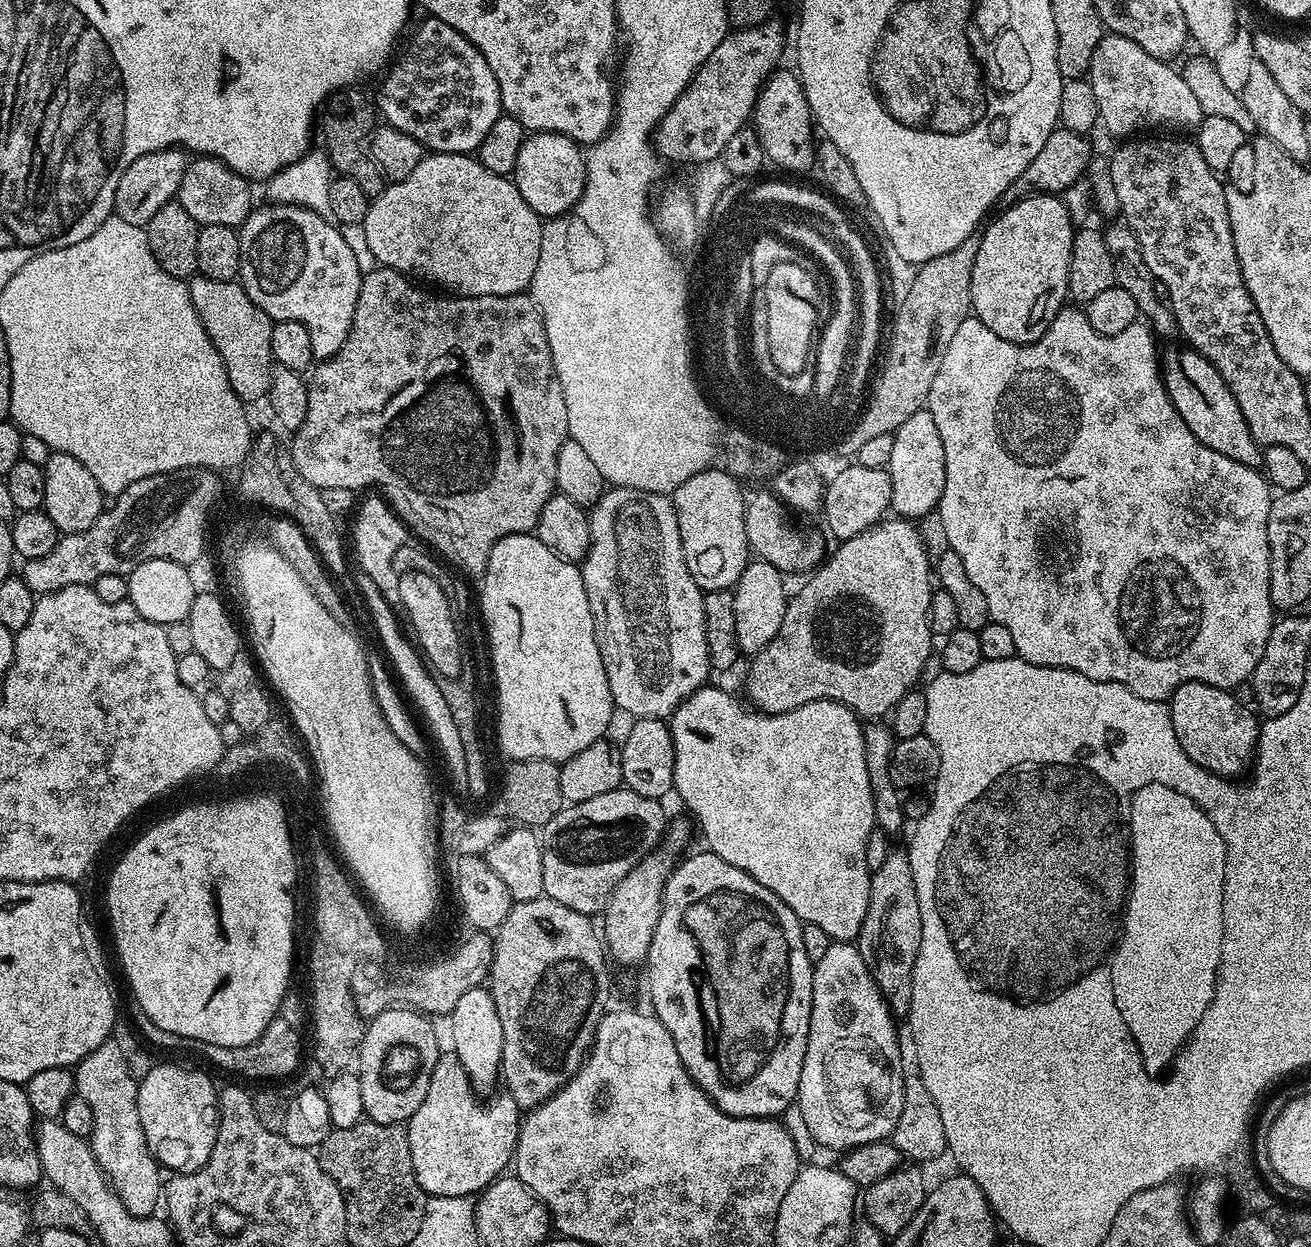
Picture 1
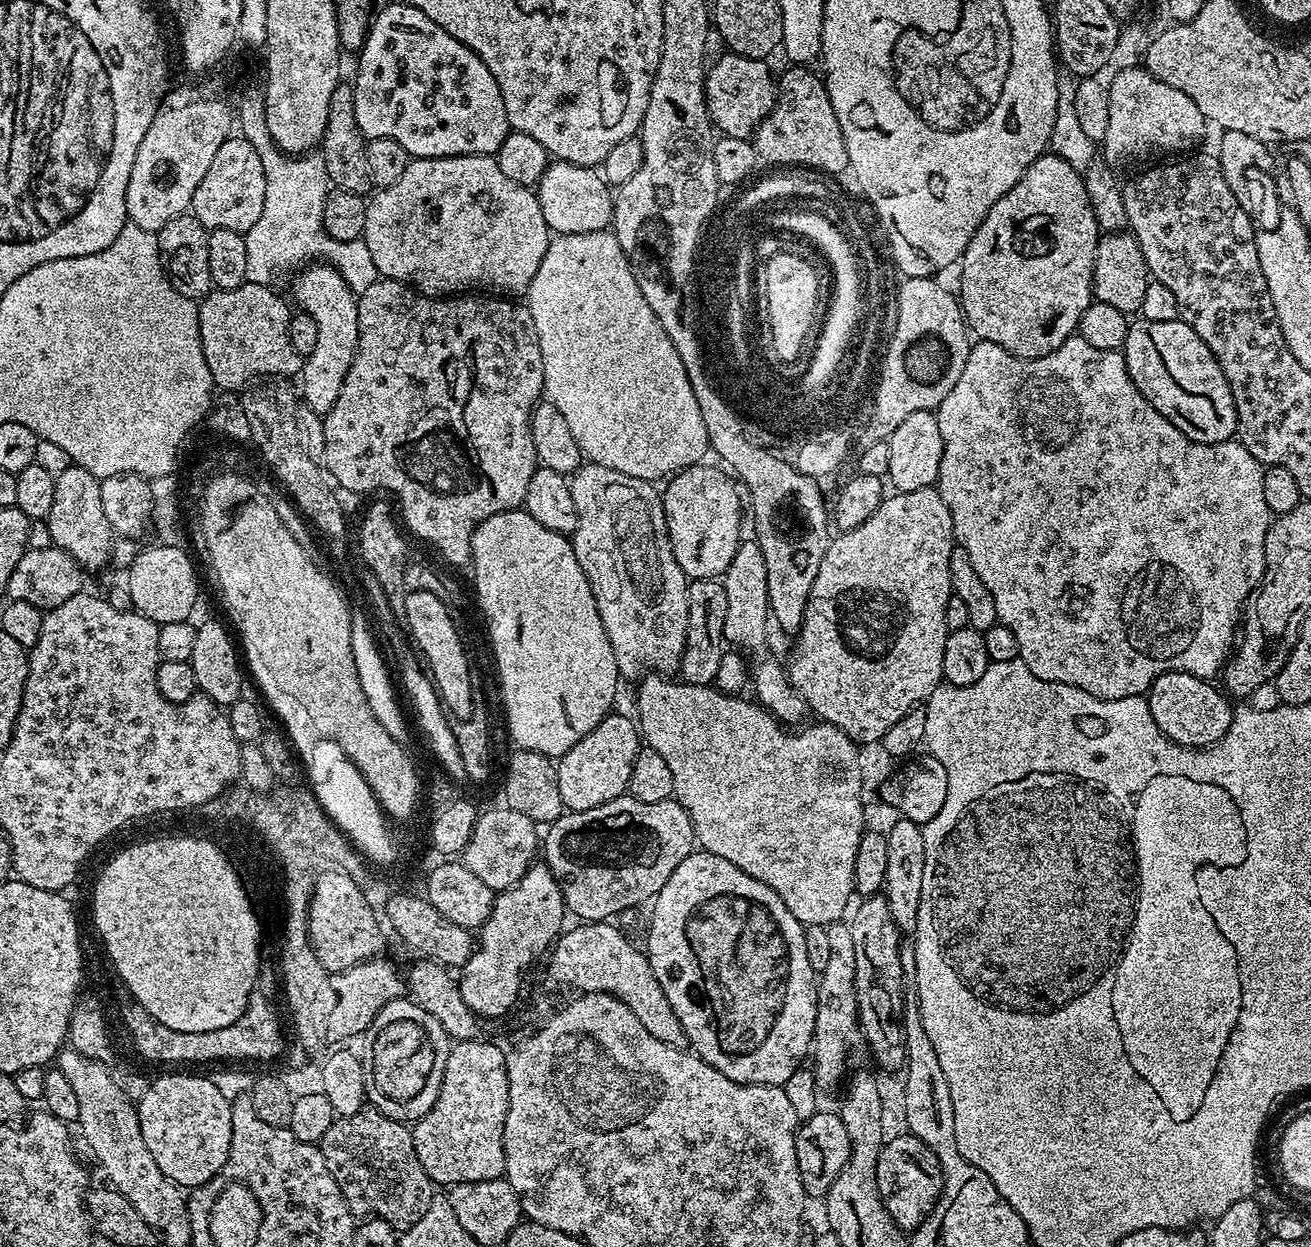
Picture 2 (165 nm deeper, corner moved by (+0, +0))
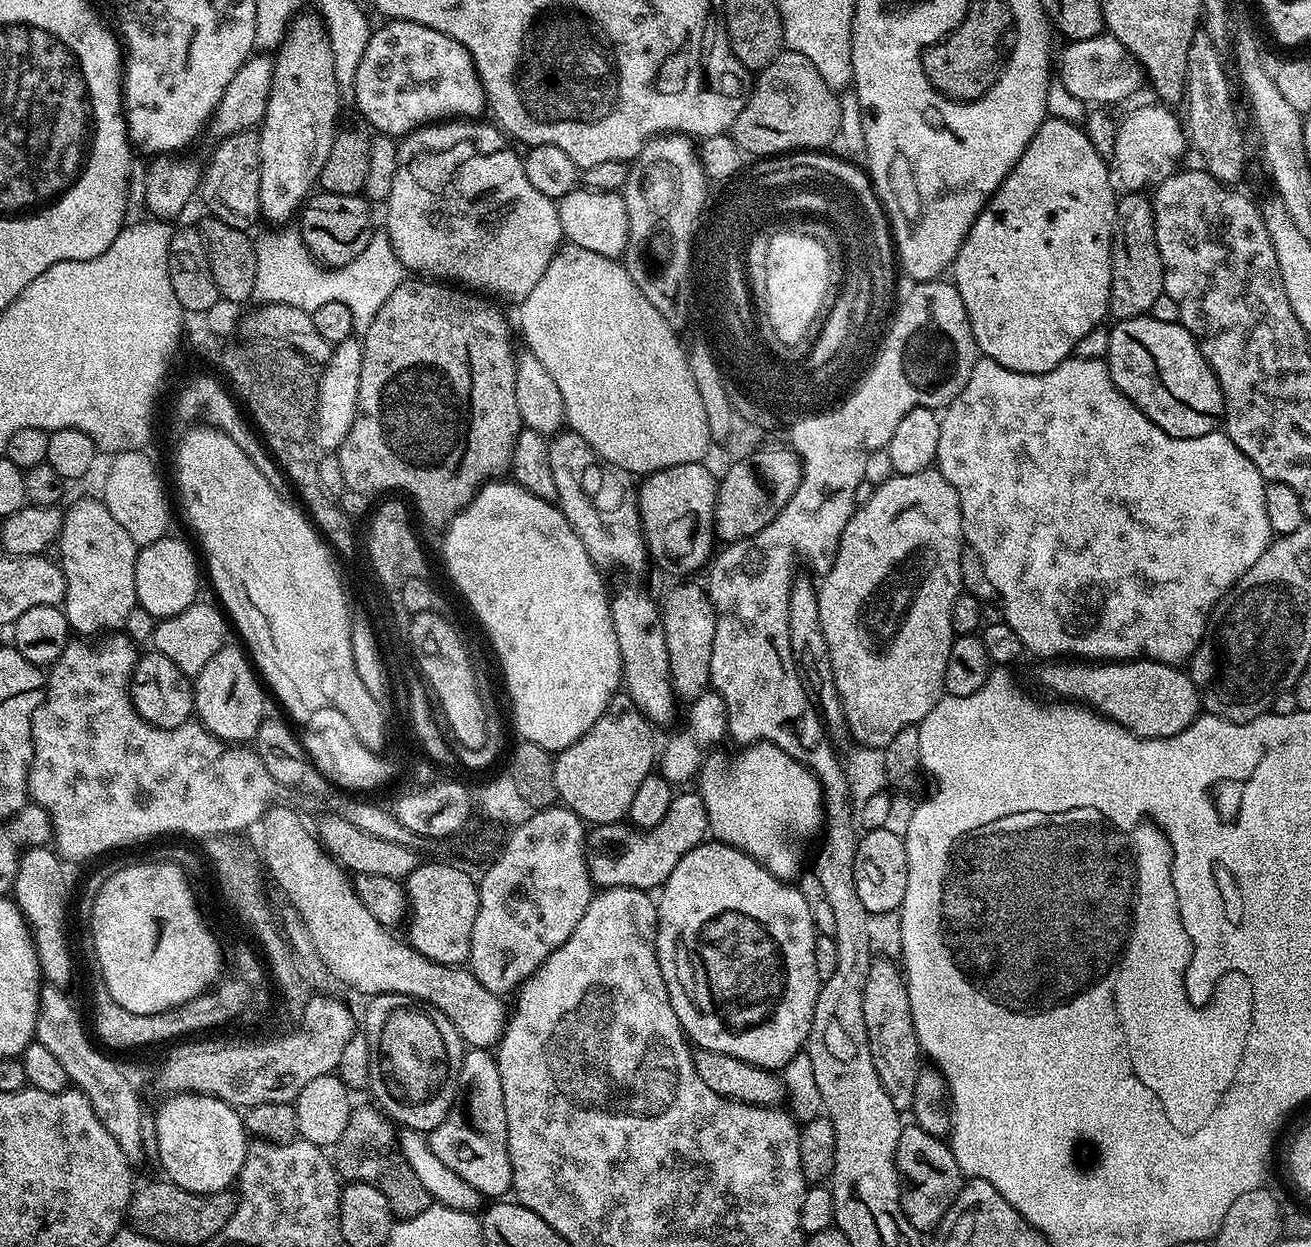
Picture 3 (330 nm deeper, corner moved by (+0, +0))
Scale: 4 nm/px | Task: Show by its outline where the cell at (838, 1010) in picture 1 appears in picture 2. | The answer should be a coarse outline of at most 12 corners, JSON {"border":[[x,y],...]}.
{"border":[[851,925],[826,926],[816,989],[812,1069],[839,1084],[862,1042]]}

